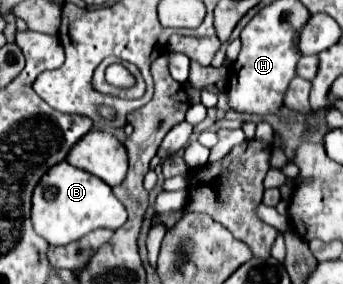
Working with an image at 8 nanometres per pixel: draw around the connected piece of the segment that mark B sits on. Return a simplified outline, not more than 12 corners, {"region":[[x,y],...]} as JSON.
{"region":[[59,162],[33,192],[35,232],[63,246],[121,228],[101,178]]}

